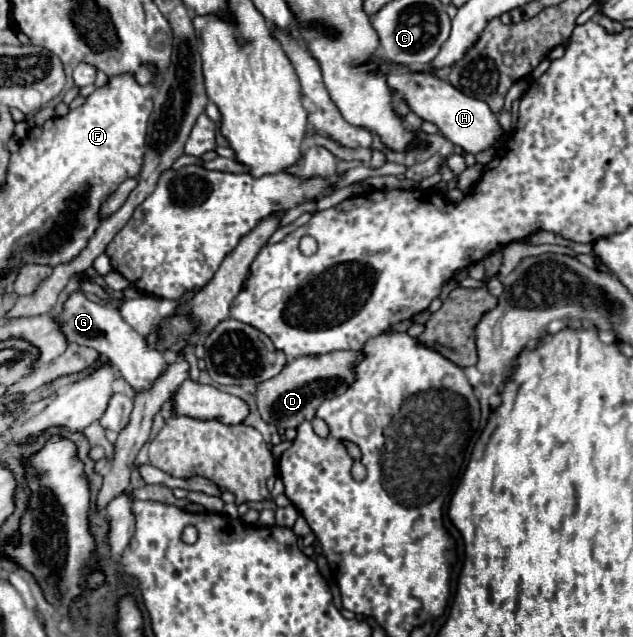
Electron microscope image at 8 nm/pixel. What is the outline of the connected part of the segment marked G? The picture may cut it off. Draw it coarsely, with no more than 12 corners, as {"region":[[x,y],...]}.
{"region":[[74,290],[54,316],[68,344],[96,348],[138,392],[168,358]]}

